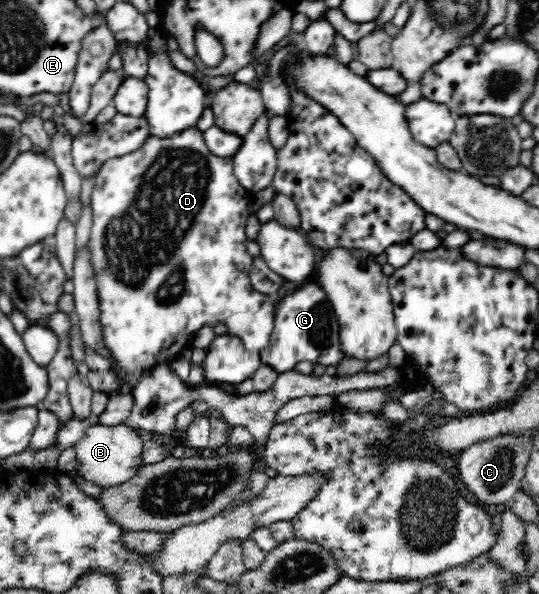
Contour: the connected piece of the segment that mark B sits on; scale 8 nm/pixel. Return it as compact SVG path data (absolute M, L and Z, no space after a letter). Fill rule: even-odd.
M124 424L116 425L116 427L92 425L86 430L84 437L79 439L75 447L75 469L86 481L92 481L92 483L101 488L120 485L124 481L128 481L140 468L140 449L142 449L142 441L140 439L130 441L130 445L128 445L128 429L124 427ZM128 447L132 451L138 449L138 455L136 453L128 453Z

